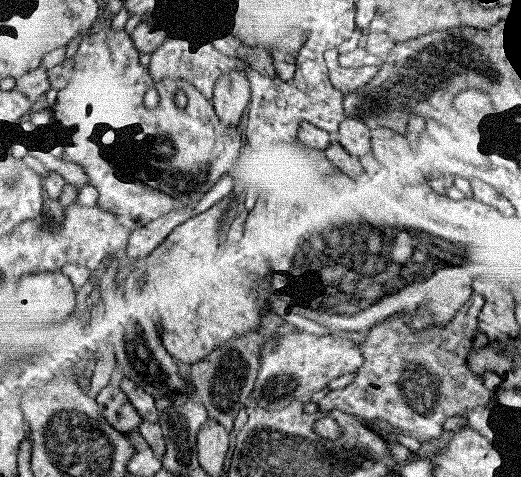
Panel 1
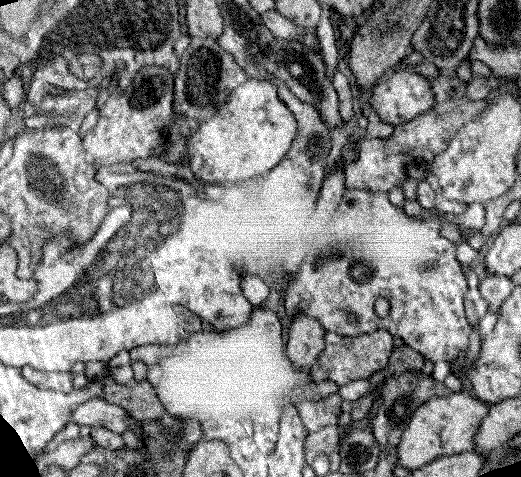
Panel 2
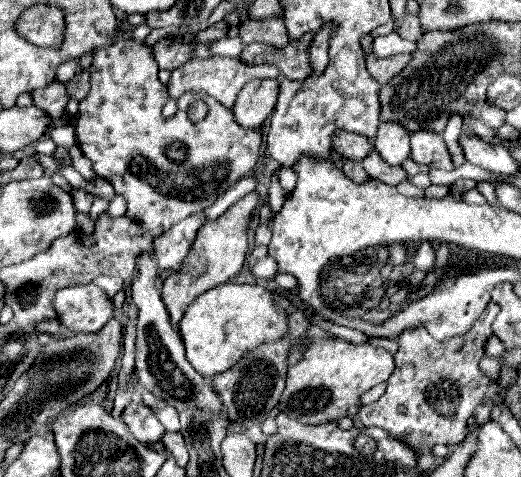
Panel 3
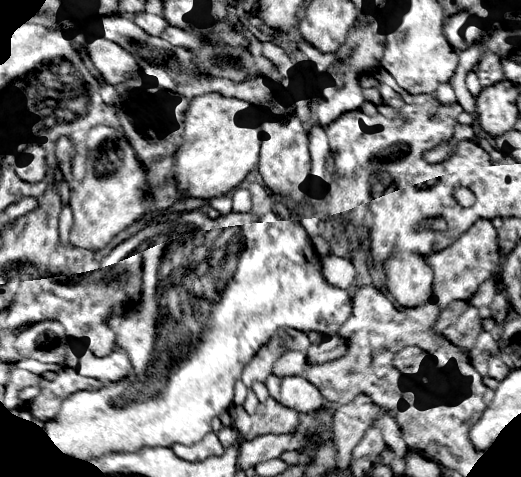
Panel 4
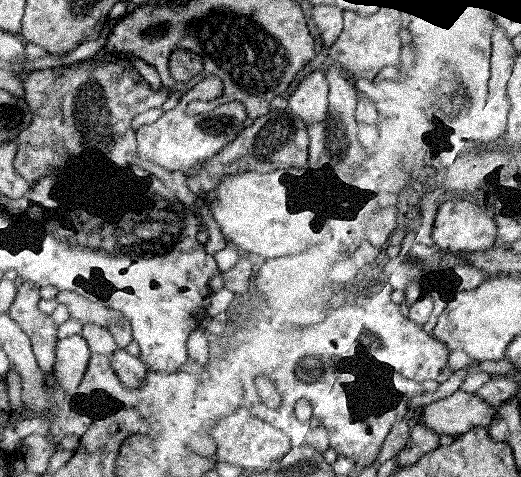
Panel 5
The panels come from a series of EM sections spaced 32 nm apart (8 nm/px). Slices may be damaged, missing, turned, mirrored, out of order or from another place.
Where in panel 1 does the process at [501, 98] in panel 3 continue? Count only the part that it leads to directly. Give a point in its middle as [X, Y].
[473, 104]

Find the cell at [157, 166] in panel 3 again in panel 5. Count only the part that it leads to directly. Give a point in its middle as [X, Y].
[322, 363]

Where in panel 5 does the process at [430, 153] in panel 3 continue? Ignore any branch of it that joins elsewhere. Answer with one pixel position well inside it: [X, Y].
[39, 327]

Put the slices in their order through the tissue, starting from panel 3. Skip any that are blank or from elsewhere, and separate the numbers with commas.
3, 1, 2, 4, 5

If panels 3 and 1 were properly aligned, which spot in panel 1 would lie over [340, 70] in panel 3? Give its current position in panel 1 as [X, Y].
[305, 77]

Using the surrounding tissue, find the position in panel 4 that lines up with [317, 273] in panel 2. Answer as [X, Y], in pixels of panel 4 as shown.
[387, 207]

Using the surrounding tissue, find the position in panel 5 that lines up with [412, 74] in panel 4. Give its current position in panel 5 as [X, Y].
[458, 323]

